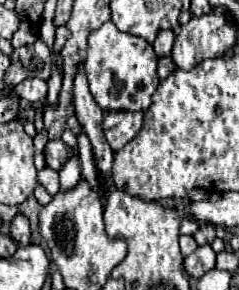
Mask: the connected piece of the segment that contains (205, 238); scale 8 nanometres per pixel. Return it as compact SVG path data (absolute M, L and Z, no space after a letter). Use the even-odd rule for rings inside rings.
M201 224L199 230L195 232L195 240L197 240L199 246L211 244L215 240L215 228L213 228L213 224Z

